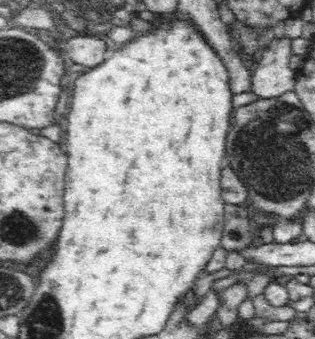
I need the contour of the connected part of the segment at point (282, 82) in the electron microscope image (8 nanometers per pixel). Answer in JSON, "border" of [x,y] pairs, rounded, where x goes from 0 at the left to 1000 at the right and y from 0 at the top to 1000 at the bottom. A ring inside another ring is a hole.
{"border":[[[876,112],[844,136],[838,162],[797,218],[797,268],[838,289],[889,283],[937,257],[937,206],[921,204],[927,118]]]}

